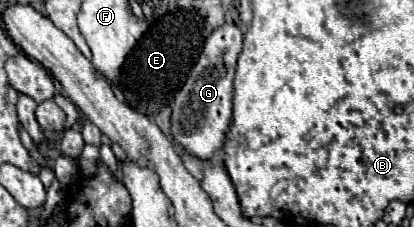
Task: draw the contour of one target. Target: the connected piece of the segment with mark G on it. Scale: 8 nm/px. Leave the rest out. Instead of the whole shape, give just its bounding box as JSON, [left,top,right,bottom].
[172,22,244,158]

